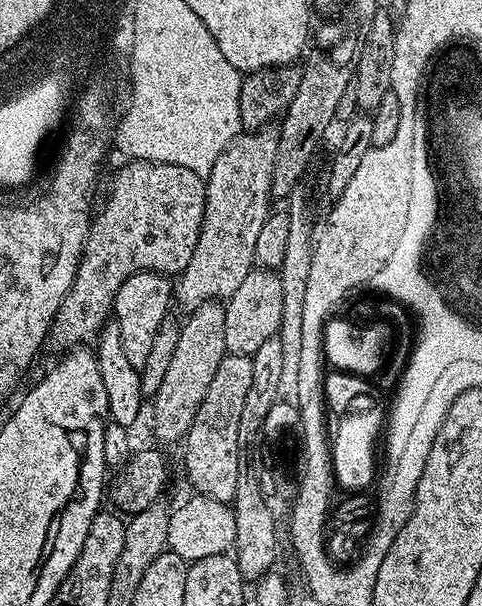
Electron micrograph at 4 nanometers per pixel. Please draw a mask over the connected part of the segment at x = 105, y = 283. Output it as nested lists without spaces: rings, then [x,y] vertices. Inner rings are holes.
[[[145,159],[125,164],[112,179],[112,188],[108,191],[104,208],[95,212],[84,242],[84,256],[76,267],[74,281],[48,330],[47,346],[52,346],[59,353],[91,344],[99,336],[104,324],[109,322],[114,297],[118,289],[122,289],[122,281],[126,281],[126,277],[139,271],[176,277],[186,269],[186,265],[190,265],[190,257],[194,257],[194,245],[198,245],[198,233],[206,213],[205,176],[182,169],[182,165],[151,163]]]

